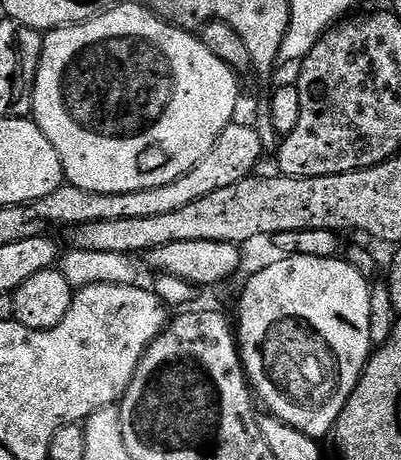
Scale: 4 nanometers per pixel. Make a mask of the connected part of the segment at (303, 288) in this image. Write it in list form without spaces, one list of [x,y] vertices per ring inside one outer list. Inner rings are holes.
[[[281,256],[270,266],[262,268],[258,274],[253,274],[249,278],[249,283],[245,286],[245,291],[241,294],[241,303],[237,306],[237,322],[235,318],[235,337],[239,343],[241,352],[241,365],[245,368],[245,376],[249,379],[256,397],[265,401],[265,406],[272,417],[280,422],[286,422],[291,428],[303,432],[307,436],[318,440],[332,435],[333,426],[339,420],[339,412],[343,412],[343,404],[351,396],[359,376],[363,372],[365,363],[368,362],[373,341],[371,340],[371,282],[370,279],[353,267],[349,261],[335,258],[316,258],[315,256]]]

